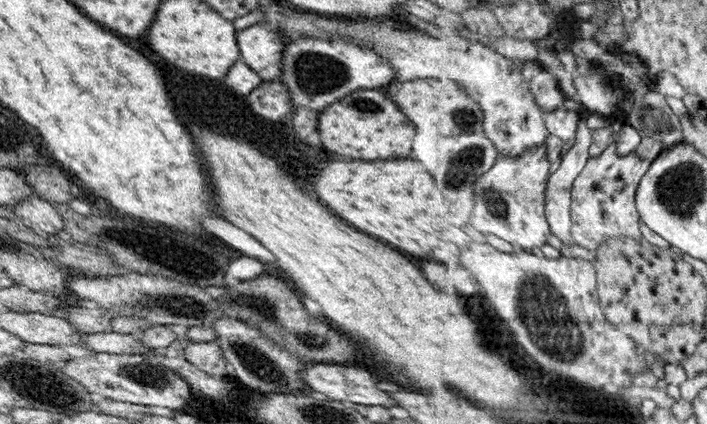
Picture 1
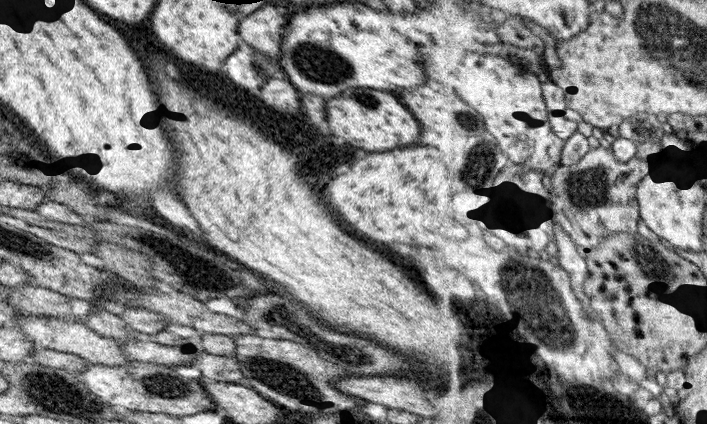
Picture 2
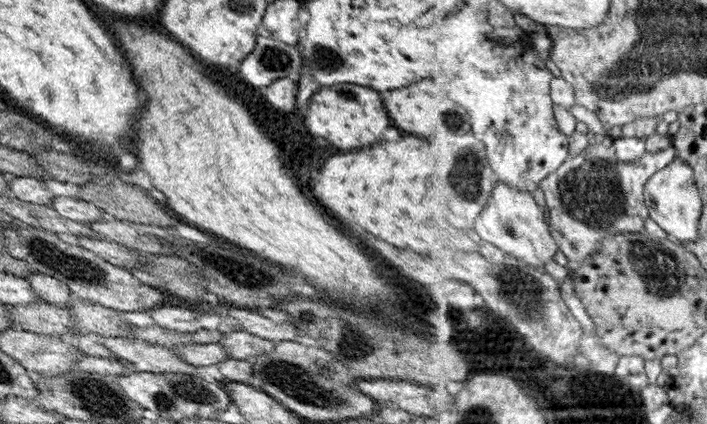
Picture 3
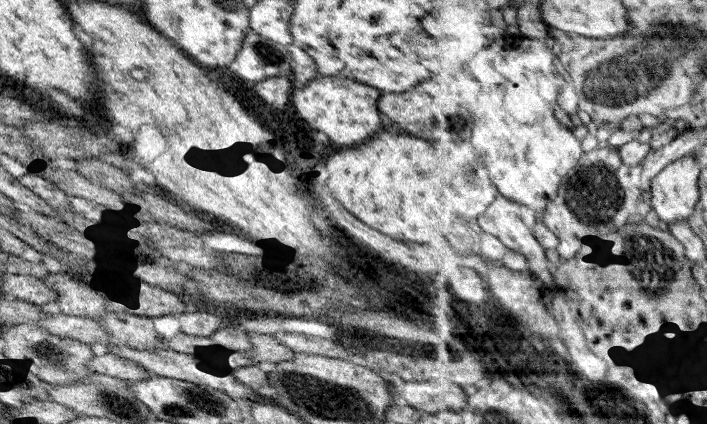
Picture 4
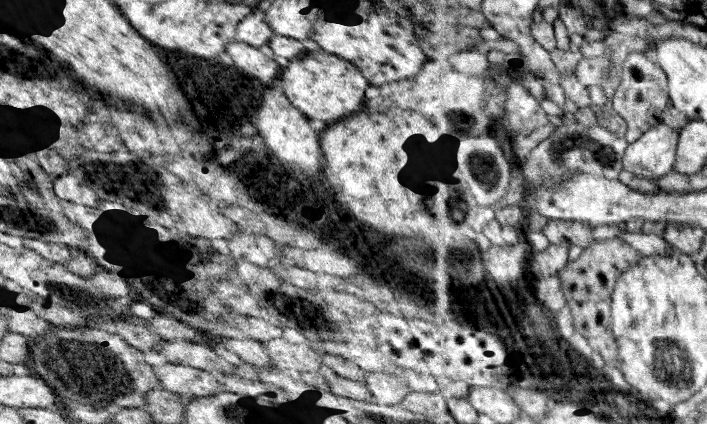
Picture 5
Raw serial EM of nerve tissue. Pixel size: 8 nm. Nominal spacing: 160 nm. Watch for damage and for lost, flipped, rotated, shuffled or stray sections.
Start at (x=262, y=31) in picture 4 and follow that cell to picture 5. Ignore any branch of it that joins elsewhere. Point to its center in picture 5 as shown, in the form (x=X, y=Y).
(x=295, y=18)

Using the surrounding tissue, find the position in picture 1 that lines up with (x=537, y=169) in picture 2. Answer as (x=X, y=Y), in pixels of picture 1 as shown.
(x=532, y=171)

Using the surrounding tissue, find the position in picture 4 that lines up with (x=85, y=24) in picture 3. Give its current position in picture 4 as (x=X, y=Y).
(x=76, y=26)

